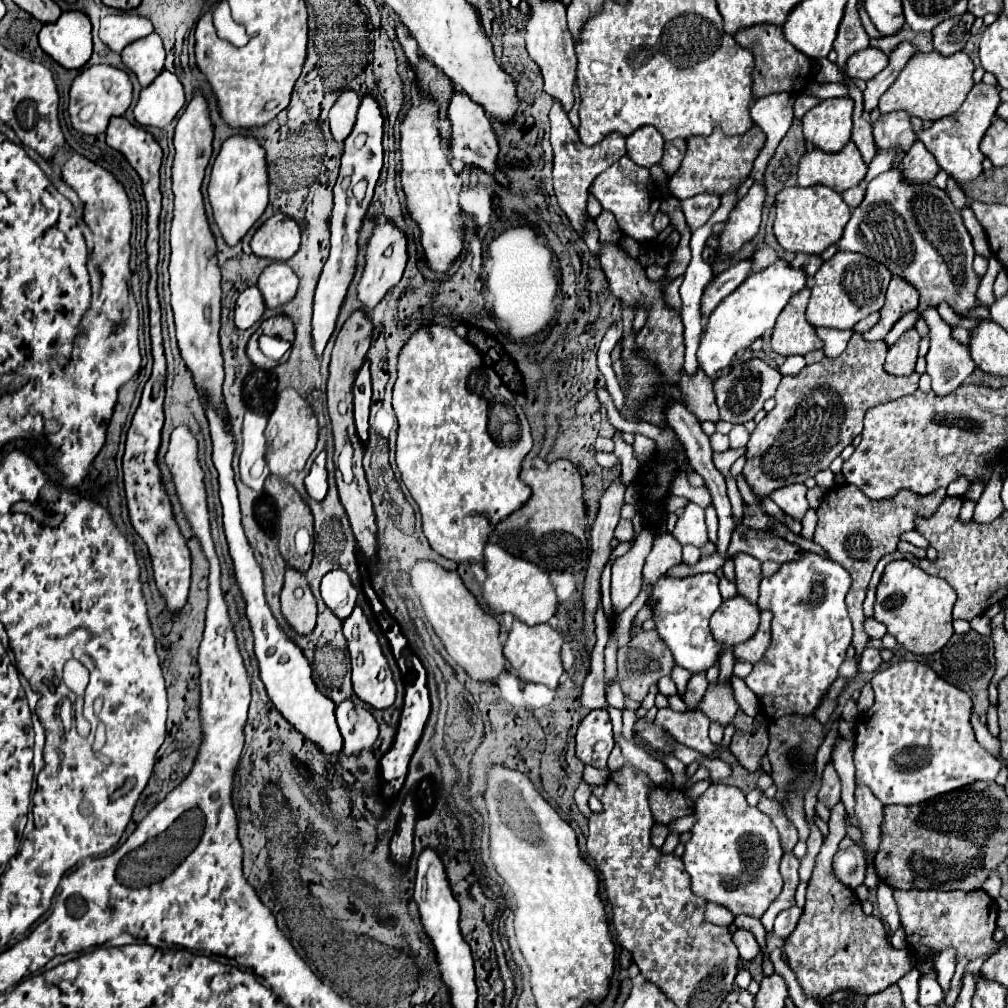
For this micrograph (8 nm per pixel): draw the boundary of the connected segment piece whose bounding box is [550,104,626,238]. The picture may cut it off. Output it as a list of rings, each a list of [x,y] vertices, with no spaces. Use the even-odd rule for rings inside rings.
[[[554,104],[550,110],[550,124],[552,124],[550,142],[554,148],[554,192],[558,198],[558,206],[564,210],[578,236],[584,238],[584,224],[588,220],[588,210],[586,210],[588,188],[602,170],[610,168],[616,160],[620,160],[626,154],[626,146],[622,136],[608,136],[606,140],[602,140],[602,144],[596,144],[592,148],[584,146],[578,138],[578,132],[570,124],[568,114],[558,104]]]

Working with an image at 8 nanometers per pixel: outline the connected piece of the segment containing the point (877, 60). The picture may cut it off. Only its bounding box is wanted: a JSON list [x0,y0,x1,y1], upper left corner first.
[846,48,888,80]

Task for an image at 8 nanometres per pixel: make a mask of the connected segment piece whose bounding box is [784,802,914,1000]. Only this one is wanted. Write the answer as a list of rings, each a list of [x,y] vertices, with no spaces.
[[[842,802],[830,810],[828,826],[830,832],[824,838],[824,846],[816,858],[816,868],[810,878],[804,914],[796,930],[786,938],[784,952],[800,986],[816,1000],[848,988],[854,992],[882,992],[908,974],[914,968],[914,960],[908,950],[896,950],[888,942],[880,918],[866,916],[854,890],[832,876],[832,858],[840,840],[846,836],[846,810]]]

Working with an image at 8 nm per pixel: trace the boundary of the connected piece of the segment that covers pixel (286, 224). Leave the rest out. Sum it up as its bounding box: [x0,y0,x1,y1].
[250,214,300,262]

